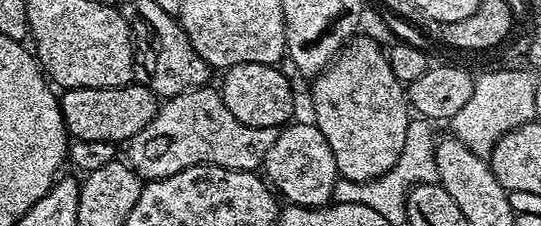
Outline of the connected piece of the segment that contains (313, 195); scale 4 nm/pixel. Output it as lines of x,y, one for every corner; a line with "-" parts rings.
292,121
282,127
261,167
266,181
293,206
325,206
332,201
332,194
339,169
333,160
329,140
310,121

